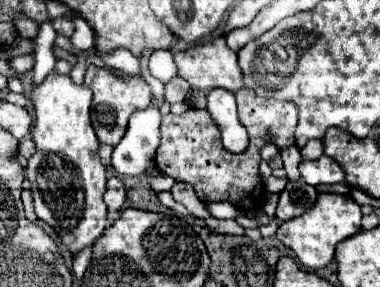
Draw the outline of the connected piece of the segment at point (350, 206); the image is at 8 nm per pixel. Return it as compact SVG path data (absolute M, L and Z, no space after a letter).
M323 191L319 193L317 203L307 213L303 213L301 217L283 221L275 237L297 255L297 261L307 271L315 271L315 269L327 267L335 259L335 247L339 241L345 241L347 237L355 235L361 229L361 217L363 217L361 207L351 197Z

